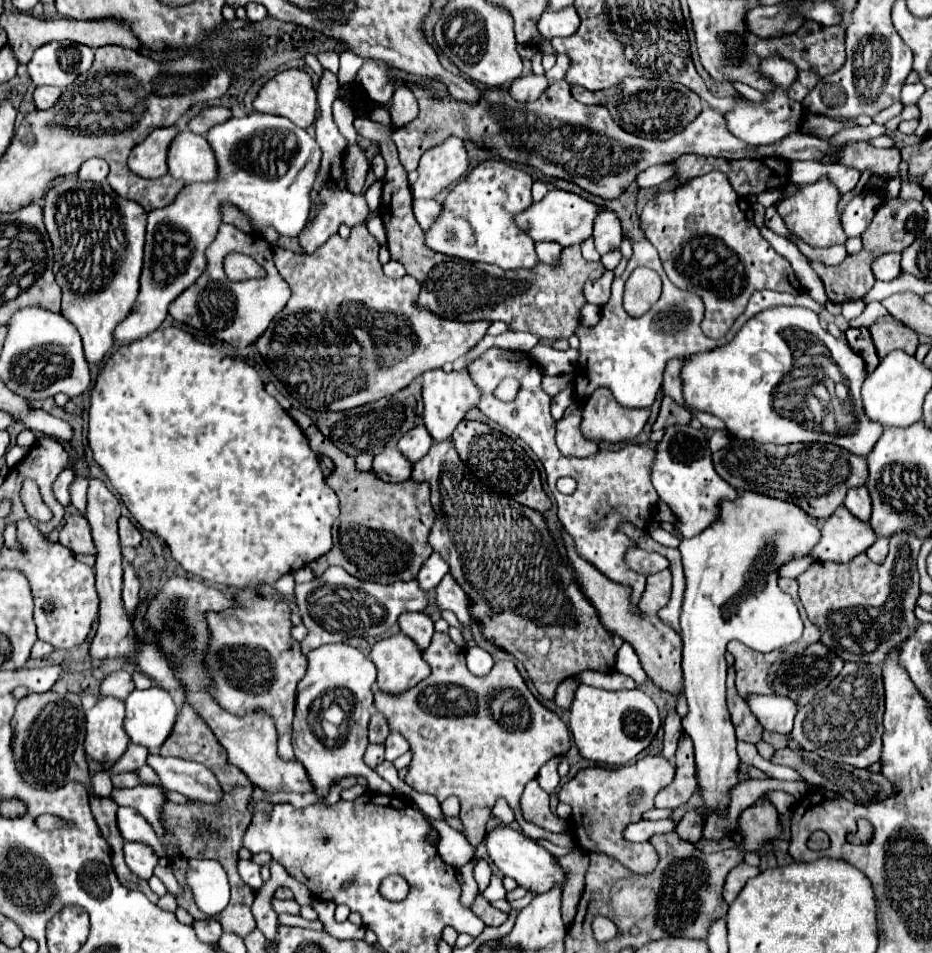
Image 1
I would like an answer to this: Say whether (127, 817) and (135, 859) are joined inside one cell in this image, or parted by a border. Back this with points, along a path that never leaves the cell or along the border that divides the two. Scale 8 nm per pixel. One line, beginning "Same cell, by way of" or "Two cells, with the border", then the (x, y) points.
Two cells, with the border (125, 842), (144, 844), (159, 858)

